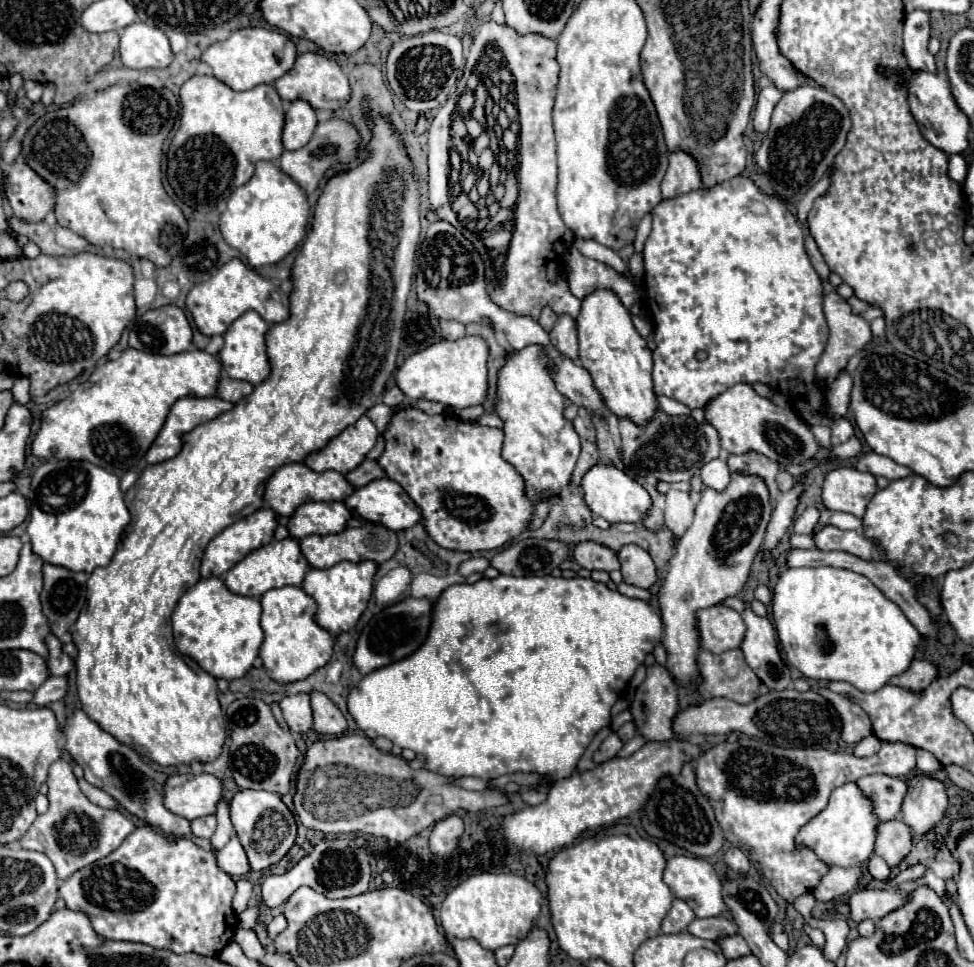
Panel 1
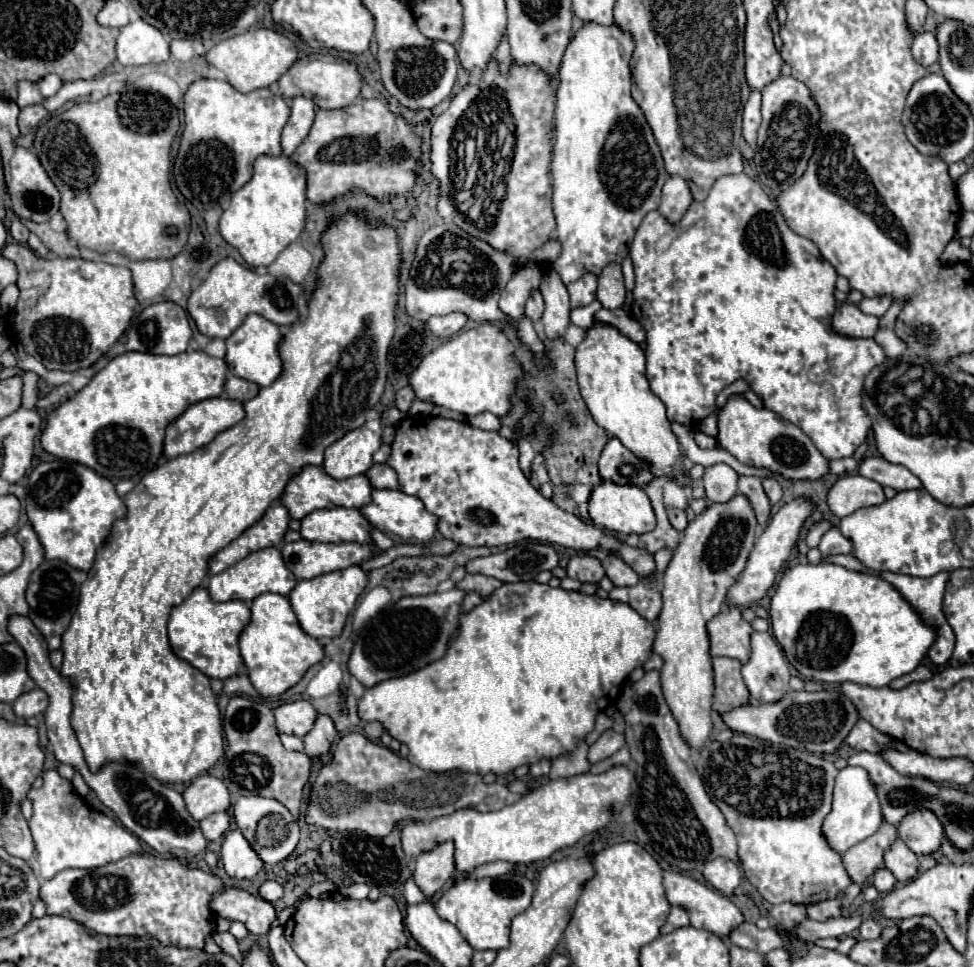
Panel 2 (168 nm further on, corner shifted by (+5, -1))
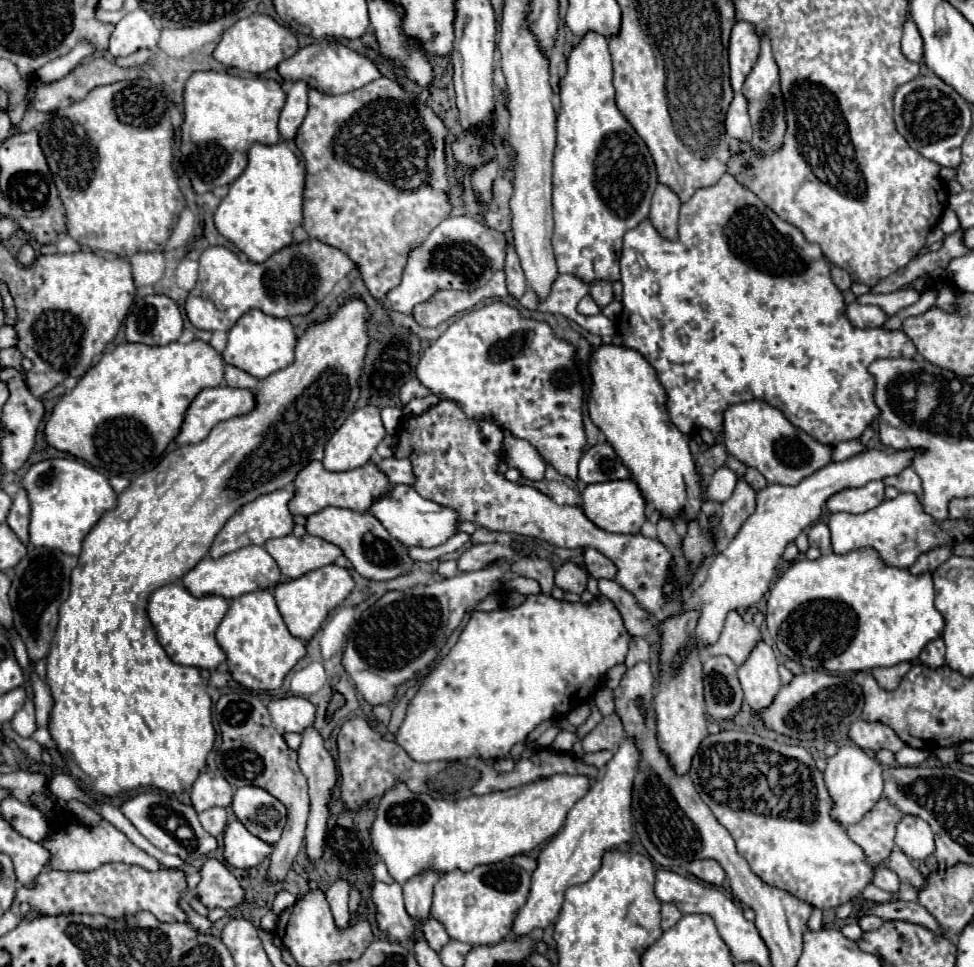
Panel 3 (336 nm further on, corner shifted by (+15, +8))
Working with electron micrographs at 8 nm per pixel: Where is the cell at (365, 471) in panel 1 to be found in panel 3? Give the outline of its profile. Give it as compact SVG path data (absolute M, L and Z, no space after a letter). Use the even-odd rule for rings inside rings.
M398 457L380 459L378 467L388 475L388 479L390 479L392 485L398 485L398 483L412 485L416 481L416 477L412 473L412 463L408 459L398 459Z

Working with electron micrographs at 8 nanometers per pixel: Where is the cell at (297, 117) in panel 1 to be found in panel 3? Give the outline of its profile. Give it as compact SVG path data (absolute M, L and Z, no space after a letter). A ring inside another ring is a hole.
M296 81L288 93L286 105L280 113L280 135L284 139L294 139L298 127L302 125L304 117L308 111L308 85L304 85L304 81Z

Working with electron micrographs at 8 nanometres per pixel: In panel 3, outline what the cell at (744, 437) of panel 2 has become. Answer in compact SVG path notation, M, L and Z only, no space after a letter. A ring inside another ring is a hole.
M752 399L728 407L724 413L724 445L730 455L742 461L746 467L758 469L768 483L798 485L804 477L822 469L832 461L832 449L822 445L796 425L792 425L780 409L766 401Z

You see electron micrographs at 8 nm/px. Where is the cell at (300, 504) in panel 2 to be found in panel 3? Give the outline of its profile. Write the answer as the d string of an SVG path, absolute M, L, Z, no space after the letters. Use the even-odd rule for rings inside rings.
M312 461L310 465L306 465L294 479L294 487L296 487L296 495L290 501L290 513L292 515L314 515L318 511L322 511L324 507L346 507L358 513L370 511L370 507L384 495L390 493L392 485L386 477L384 471L378 469L376 461L368 461L362 467L356 467L352 471L344 471L344 473L332 473L326 471L322 467L320 461Z

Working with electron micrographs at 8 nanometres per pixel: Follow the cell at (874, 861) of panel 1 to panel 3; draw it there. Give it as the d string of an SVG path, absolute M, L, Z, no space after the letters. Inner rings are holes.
M878 867L876 869L874 885L880 887L882 891L888 891L888 893L898 893L898 889L900 889L900 881L898 881L896 873L890 871L890 869L886 869L886 867Z

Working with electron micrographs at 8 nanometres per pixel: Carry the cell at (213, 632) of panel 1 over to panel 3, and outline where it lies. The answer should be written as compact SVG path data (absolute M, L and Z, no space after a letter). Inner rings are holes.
M170 583L158 587L148 599L148 619L156 631L158 643L164 647L168 657L178 665L190 665L196 669L216 669L224 663L226 655L216 643L216 627L220 625L222 617L226 615L230 603L224 597L208 595L208 597L194 597L182 583Z

